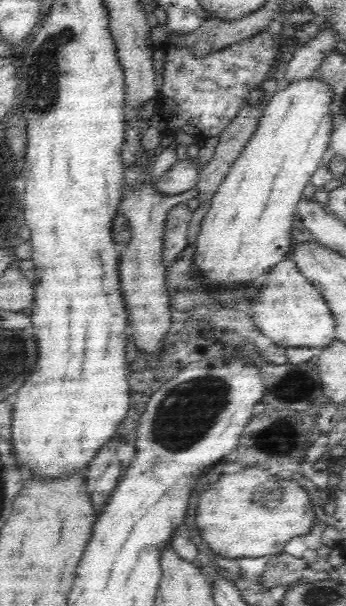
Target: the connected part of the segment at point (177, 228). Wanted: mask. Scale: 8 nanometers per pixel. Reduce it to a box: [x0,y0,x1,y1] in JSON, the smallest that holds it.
[163,203,192,267]

